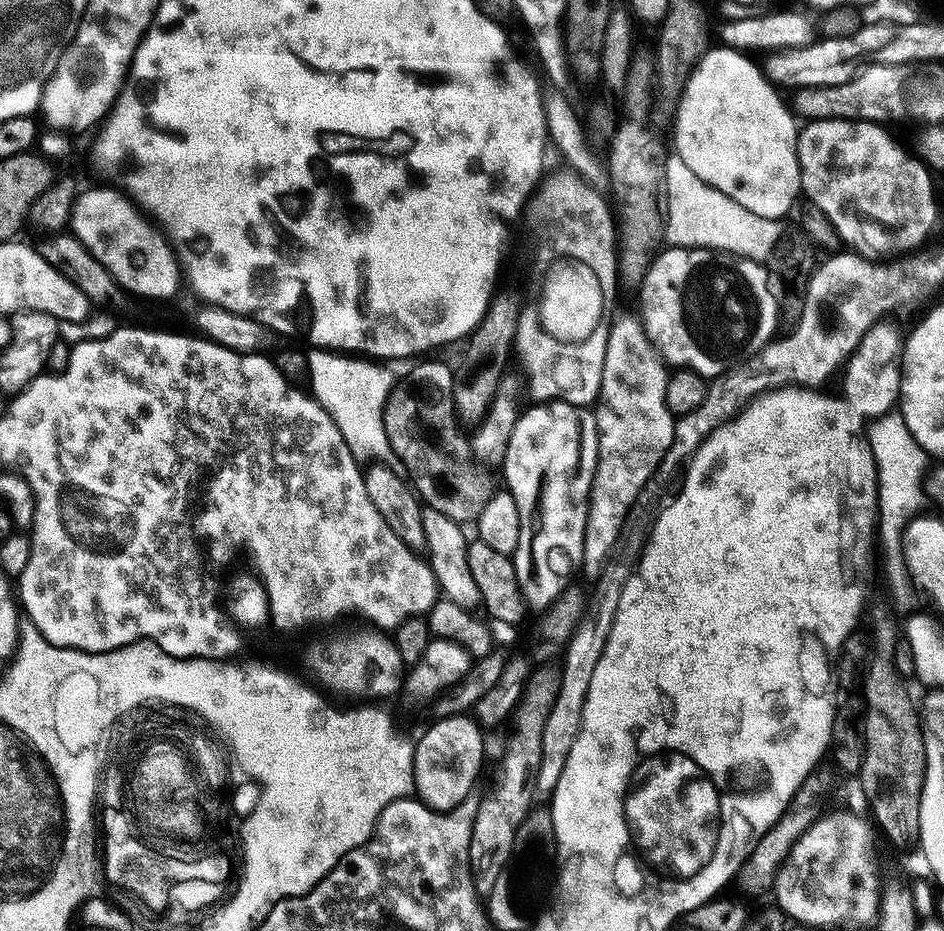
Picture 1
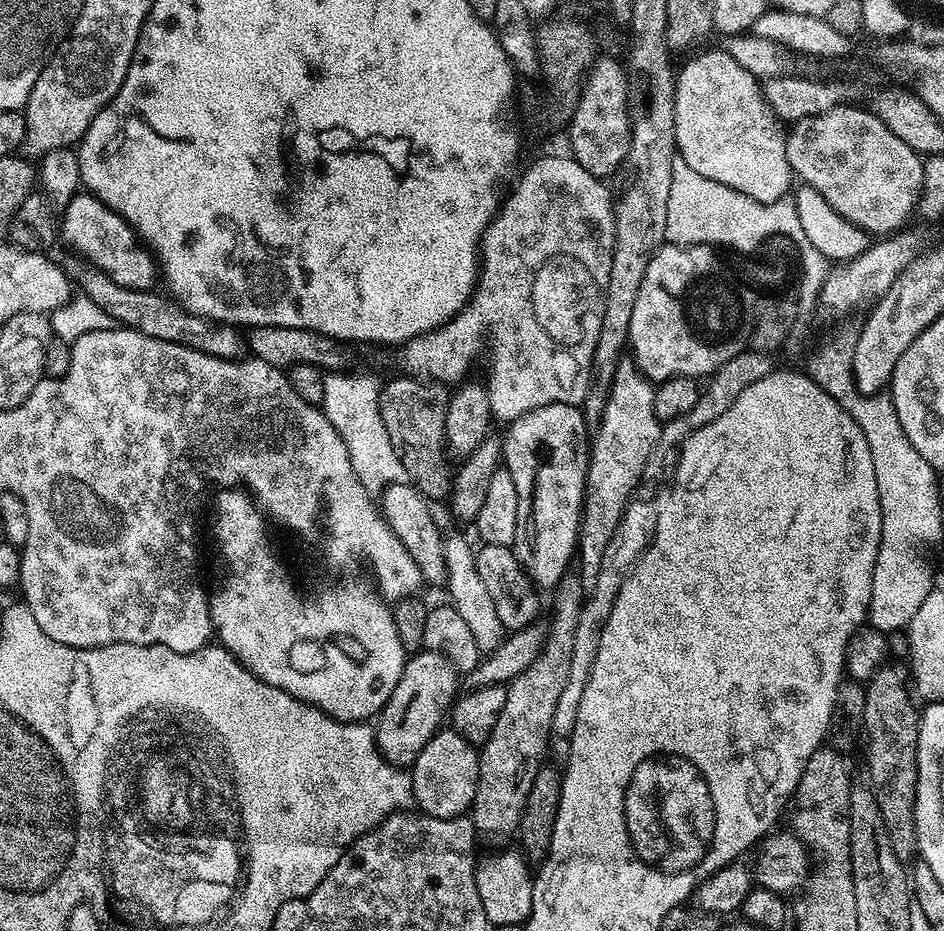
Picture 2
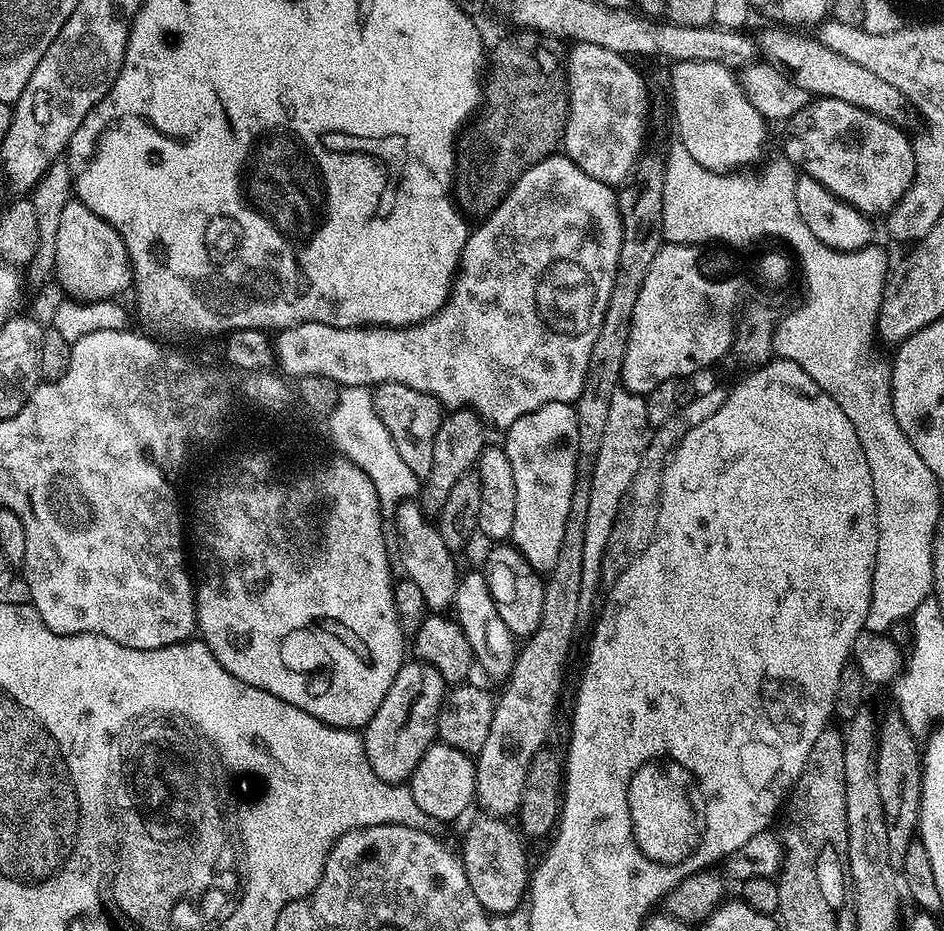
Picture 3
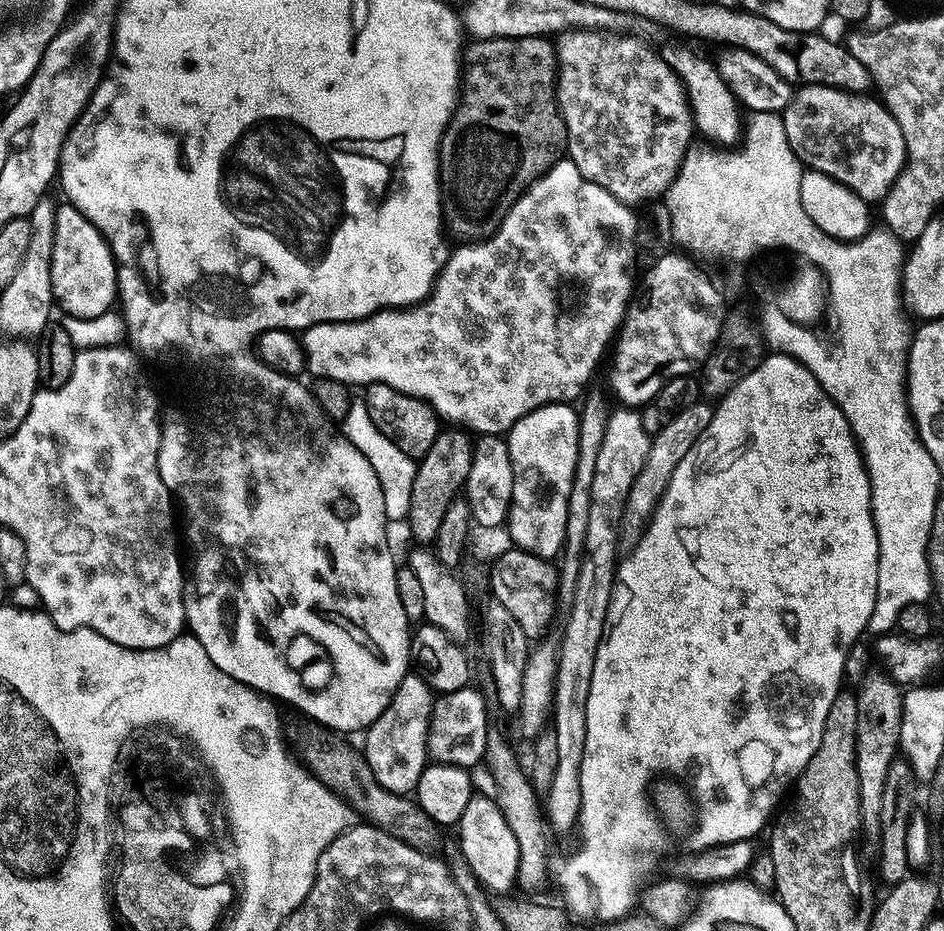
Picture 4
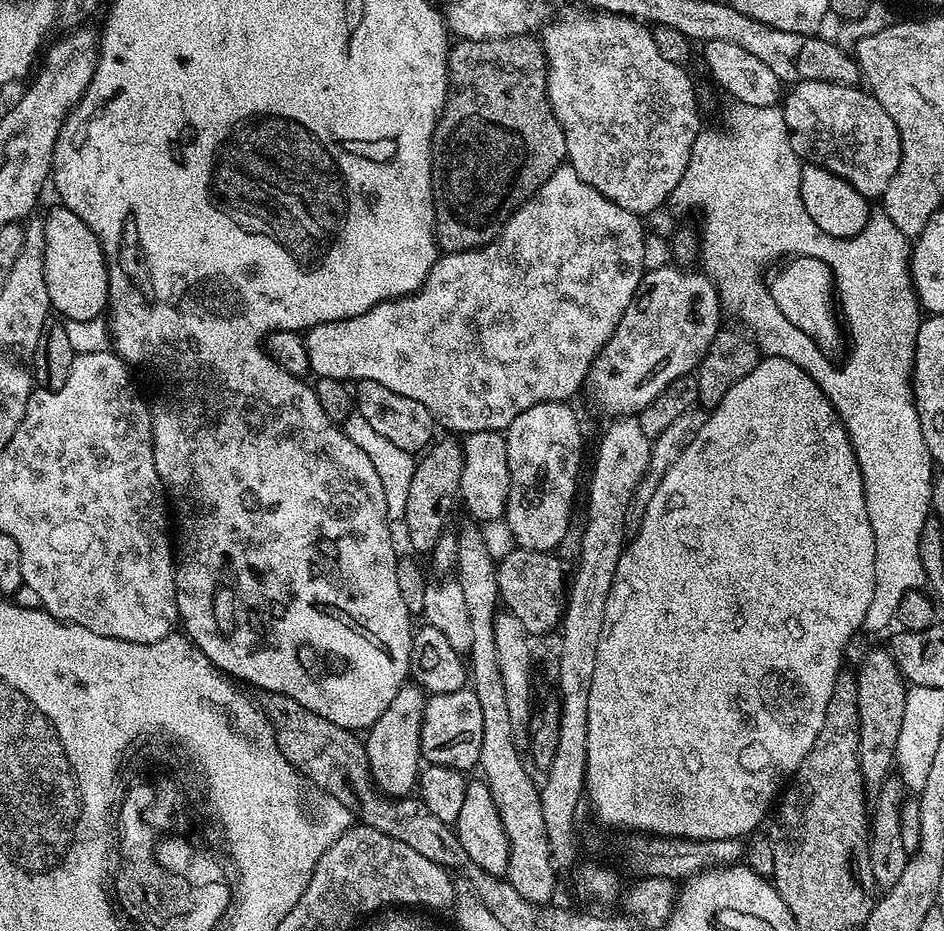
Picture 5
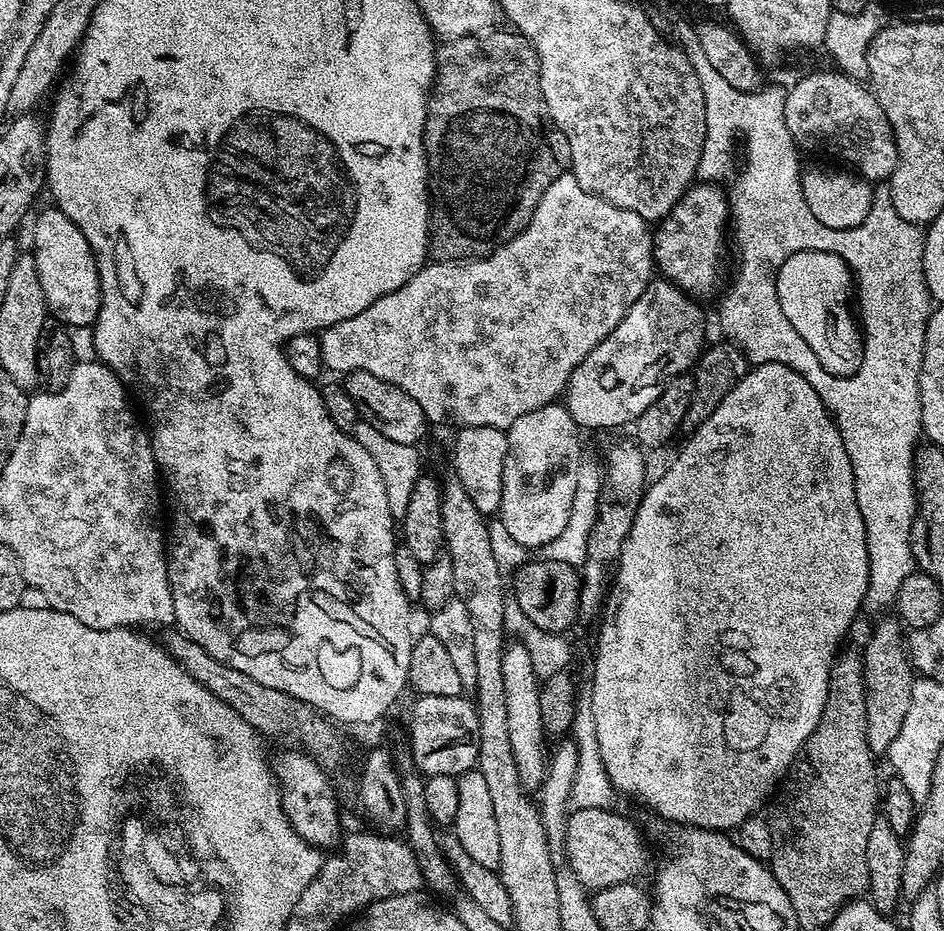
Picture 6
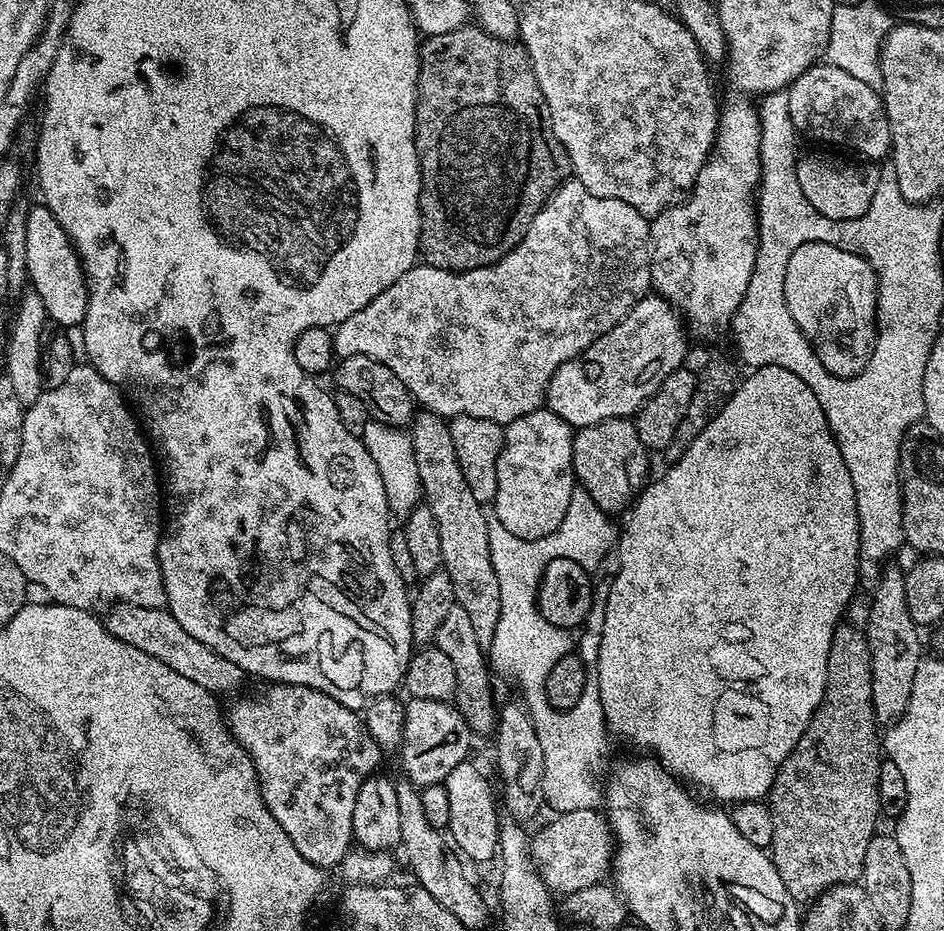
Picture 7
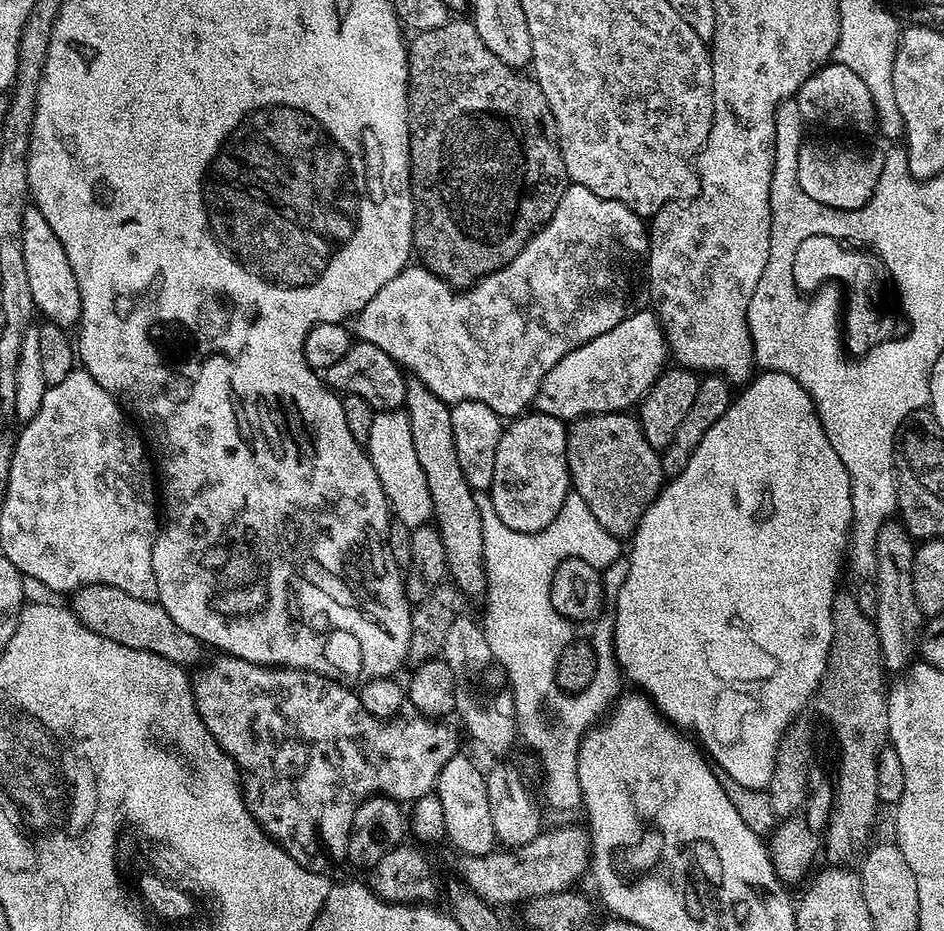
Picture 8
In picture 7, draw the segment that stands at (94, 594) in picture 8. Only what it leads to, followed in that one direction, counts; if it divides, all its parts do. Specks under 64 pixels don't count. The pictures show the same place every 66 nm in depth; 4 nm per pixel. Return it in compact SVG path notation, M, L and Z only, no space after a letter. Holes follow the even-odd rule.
M116 602L108 610L108 617L103 617L102 623L109 634L126 642L126 646L134 646L134 650L142 650L142 654L150 654L150 658L158 658L158 662L166 662L170 670L182 674L182 678L190 678L190 682L202 686L202 690L223 698L227 692L238 691L246 681L246 673L234 666L234 662L222 658L222 654L198 642L198 638L186 634L178 618L174 618L167 607L150 608Z

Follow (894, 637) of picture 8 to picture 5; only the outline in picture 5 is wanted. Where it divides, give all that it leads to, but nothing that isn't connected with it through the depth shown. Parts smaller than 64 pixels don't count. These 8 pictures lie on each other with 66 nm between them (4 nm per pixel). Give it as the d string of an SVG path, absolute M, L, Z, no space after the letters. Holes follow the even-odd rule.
M873 647L864 655L856 672L858 686L858 754L862 778L869 793L880 791L880 785L893 771L898 746L898 733L902 730L902 714L906 714L908 688L894 658L888 650Z

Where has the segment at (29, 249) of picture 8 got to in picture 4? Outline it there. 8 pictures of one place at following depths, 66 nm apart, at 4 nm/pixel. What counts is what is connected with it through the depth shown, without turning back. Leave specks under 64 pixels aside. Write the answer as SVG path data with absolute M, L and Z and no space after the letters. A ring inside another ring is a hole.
M64 202L54 218L53 257L50 260L52 299L64 316L88 319L109 311L117 303L116 260L104 236L76 207Z

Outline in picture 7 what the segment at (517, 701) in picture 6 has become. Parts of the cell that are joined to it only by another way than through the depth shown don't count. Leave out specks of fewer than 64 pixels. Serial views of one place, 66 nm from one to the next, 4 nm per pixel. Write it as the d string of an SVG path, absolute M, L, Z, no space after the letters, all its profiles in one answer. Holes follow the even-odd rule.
M516 702L516 704L508 704L499 709L498 721L494 729L494 737L496 736L496 772L500 775L500 784L504 787L504 796L502 792L502 808L505 813L509 812L509 817L515 818L520 822L528 822L528 819L535 814L539 808L543 809L545 807L544 795L542 794L542 778L544 777L544 759L542 758L542 745L538 742L538 734L534 734L534 722L532 721L532 716L528 713L528 707L523 704L523 702Z

